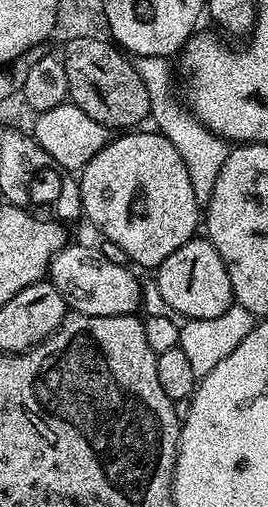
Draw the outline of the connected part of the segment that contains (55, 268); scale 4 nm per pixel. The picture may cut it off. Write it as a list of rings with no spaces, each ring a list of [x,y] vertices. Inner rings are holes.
[[[68,244],[55,254],[49,267],[49,281],[76,314],[85,316],[121,316],[134,314],[140,308],[139,301],[143,294],[139,291],[139,282],[135,279],[136,271],[113,264],[94,245],[74,246]]]

